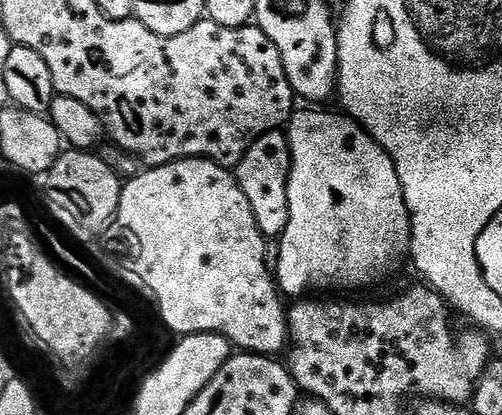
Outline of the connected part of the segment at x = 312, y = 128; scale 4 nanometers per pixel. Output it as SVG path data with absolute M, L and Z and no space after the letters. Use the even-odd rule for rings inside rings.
M323 107L303 108L307 109L292 112L285 126L291 152L289 223L278 238L280 263L273 270L278 288L291 299L310 294L307 293L310 289L347 285L350 281L355 285L371 285L389 276L405 261L411 248L411 216L387 152L342 112L326 113Z

